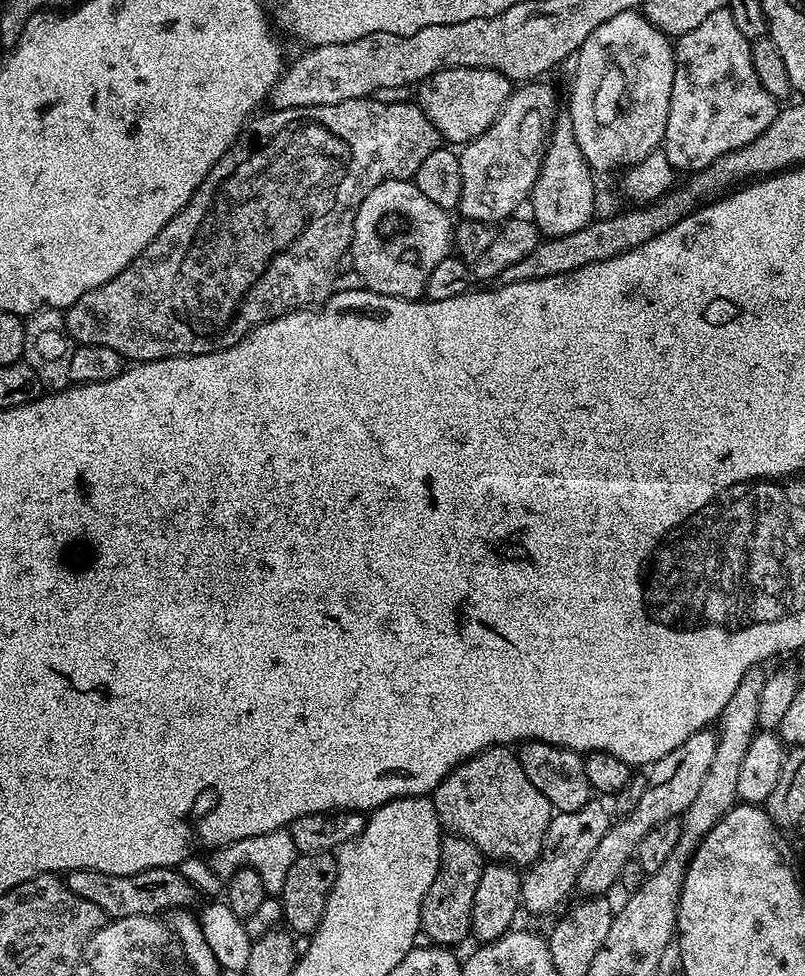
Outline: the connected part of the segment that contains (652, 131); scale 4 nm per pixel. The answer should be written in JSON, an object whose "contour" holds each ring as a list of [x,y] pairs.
{"contour":[[[636,10],[614,14],[610,22],[602,22],[602,26],[582,42],[574,63],[576,73],[572,76],[566,115],[572,123],[574,138],[578,138],[578,150],[582,150],[593,173],[612,172],[615,168],[627,170],[663,145],[670,90],[676,73],[676,53],[673,41],[655,28],[647,16]]]}

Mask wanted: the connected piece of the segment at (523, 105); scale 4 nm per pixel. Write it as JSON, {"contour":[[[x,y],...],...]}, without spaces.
{"contour":[[[524,82],[513,91],[512,96],[502,106],[498,118],[476,140],[469,140],[459,149],[460,169],[462,170],[462,194],[460,195],[459,215],[465,220],[481,220],[495,225],[513,215],[520,203],[532,195],[532,187],[540,173],[544,161],[544,149],[548,143],[549,131],[558,115],[556,92],[545,82]]]}

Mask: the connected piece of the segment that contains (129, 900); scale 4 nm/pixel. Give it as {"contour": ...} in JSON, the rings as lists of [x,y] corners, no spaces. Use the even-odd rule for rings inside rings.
{"contour":[[[75,868],[67,873],[68,888],[78,898],[94,902],[108,918],[134,918],[135,916],[159,917],[173,910],[184,910],[196,900],[196,888],[176,868],[151,868],[133,876],[111,876],[101,872],[88,872],[85,868]]]}

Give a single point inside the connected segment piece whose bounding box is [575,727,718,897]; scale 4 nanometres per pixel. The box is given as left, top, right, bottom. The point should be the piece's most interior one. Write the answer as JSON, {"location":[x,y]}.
{"location":[667,800]}

